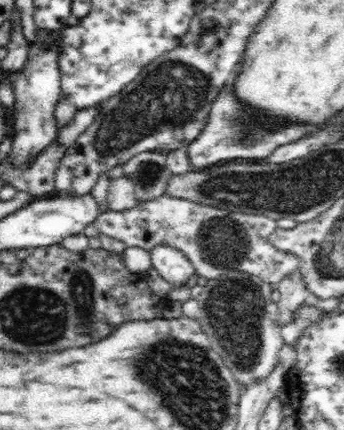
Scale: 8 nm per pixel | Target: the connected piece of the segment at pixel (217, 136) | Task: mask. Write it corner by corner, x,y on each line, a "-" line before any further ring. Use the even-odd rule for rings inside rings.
226,85
223,88
216,101
212,103
210,121
208,121
206,129
202,131
202,135
198,135
186,147
192,169
200,171
202,167
208,167
208,165
214,165
214,163
226,161
226,159
266,159
272,155
272,151
277,147
292,143
297,139
316,133
324,128
324,125
313,125
313,123
296,123
296,125
288,123
290,127
278,129
274,133
260,131
256,125
250,125
246,121
248,111
244,109
244,105
245,103
241,103
236,98
236,92
234,92
232,85

